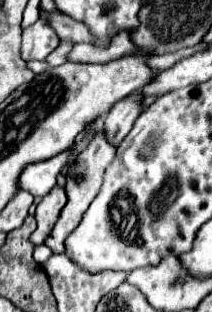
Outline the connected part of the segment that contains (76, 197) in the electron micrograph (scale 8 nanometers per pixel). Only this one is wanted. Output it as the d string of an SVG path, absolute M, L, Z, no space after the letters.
M98 131L94 137L92 137L92 141L88 143L88 147L82 151L82 153L78 153L78 157L74 159L74 163L70 165L70 173L68 173L68 183L66 183L66 195L68 195L68 203L64 205L64 209L62 209L62 213L60 213L60 219L58 219L58 223L54 225L54 229L52 229L52 233L46 237L46 245L52 249L52 253L60 254L64 253L64 241L66 241L66 237L78 227L78 221L82 221L82 215L86 213L86 209L90 207L90 203L94 201L94 197L98 195L98 191L100 191L100 187L102 187L102 179L104 179L104 171L106 171L106 167L110 165L110 161L114 161L114 153L116 153L116 147L112 147L108 141L106 141L106 137L104 137L104 133L102 131Z

